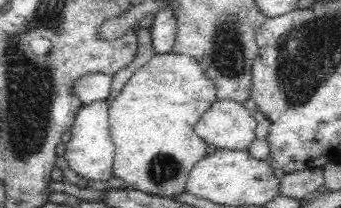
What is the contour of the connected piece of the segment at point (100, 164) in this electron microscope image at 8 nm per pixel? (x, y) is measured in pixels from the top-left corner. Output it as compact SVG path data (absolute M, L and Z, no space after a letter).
M108 98L87 106L82 105L70 130L71 139L65 143L64 157L67 164L71 171L83 179L107 181L112 177L114 144L110 135L108 108Z

